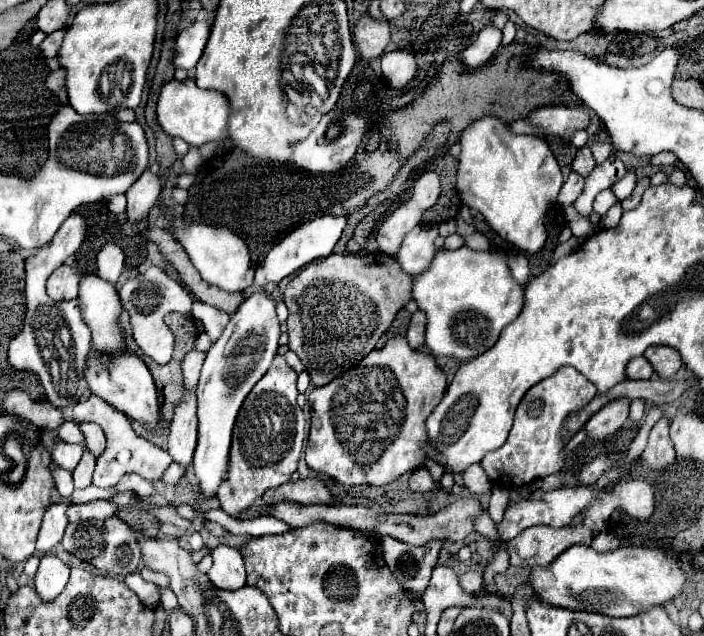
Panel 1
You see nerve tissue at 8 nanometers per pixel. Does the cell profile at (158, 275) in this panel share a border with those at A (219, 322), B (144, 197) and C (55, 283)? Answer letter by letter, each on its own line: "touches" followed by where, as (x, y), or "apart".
A: touches (192, 308)
B: apart
C: apart

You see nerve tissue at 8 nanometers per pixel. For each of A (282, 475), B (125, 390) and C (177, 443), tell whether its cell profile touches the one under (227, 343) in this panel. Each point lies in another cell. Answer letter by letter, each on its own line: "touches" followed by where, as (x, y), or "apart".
A: touches (235, 421)
B: apart
C: touches (198, 425)

